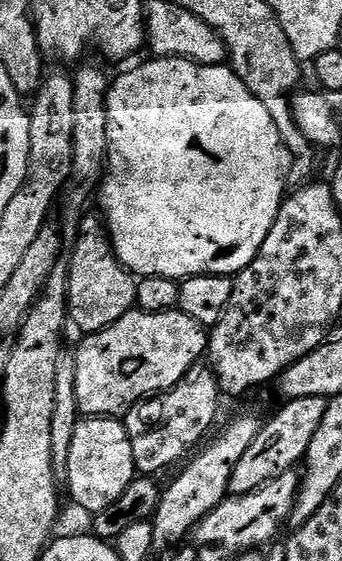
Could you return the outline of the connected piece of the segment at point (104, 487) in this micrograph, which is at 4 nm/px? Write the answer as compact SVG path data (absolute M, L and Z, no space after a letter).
M93 416L81 419L74 430L68 459L68 492L72 500L88 514L106 510L110 502L118 502L118 497L130 482L136 479L136 459L127 430L119 419Z

